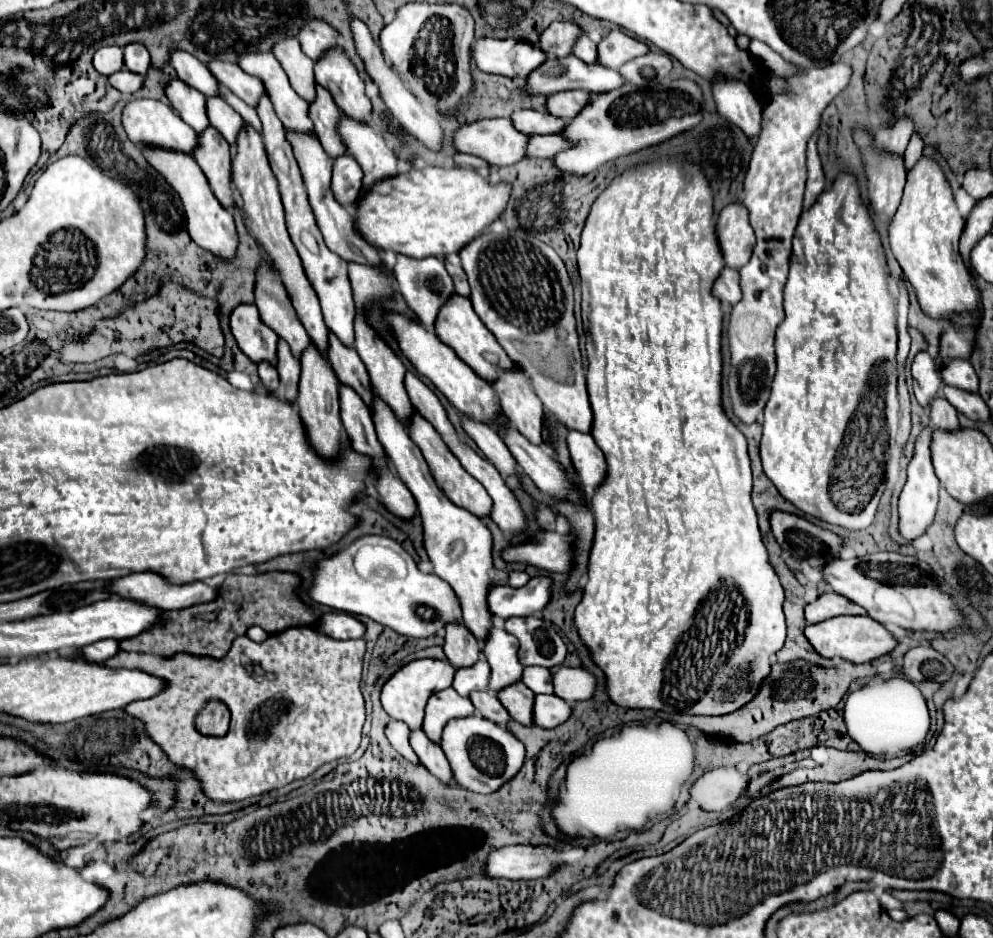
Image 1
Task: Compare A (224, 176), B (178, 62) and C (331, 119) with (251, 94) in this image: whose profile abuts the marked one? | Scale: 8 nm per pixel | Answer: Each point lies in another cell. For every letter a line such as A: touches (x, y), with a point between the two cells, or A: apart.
A: apart
B: touches (213, 75)
C: apart

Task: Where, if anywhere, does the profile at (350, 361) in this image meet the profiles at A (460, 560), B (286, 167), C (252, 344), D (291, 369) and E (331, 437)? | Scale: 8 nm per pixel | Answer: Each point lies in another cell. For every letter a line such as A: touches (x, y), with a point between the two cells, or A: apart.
A: touches (371, 398)
B: touches (340, 340)
C: apart
D: apart
E: touches (332, 368)

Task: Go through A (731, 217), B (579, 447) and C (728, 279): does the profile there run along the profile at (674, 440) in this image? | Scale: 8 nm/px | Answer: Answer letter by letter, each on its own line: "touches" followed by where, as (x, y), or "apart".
A: touches (718, 242)
B: touches (605, 460)
C: touches (714, 284)

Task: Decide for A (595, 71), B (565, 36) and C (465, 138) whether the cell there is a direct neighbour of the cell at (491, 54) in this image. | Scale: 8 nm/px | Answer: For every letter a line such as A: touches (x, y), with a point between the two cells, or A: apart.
A: touches (536, 68)
B: touches (542, 50)
C: apart

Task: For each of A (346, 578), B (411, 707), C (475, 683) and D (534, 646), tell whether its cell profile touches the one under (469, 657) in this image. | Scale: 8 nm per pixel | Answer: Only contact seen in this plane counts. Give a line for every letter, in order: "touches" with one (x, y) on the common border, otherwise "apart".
A: touches (448, 624)
B: touches (451, 663)
C: touches (470, 665)
D: apart

